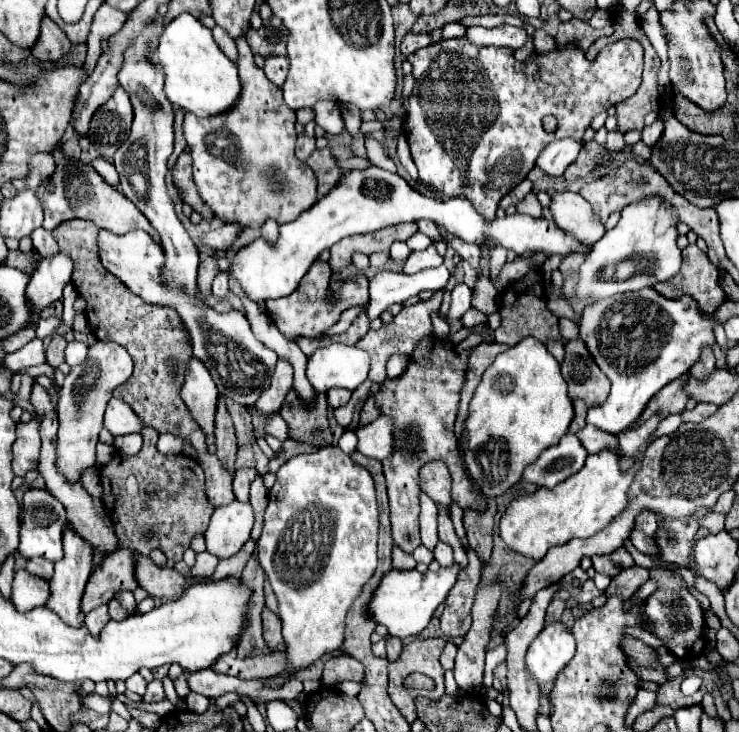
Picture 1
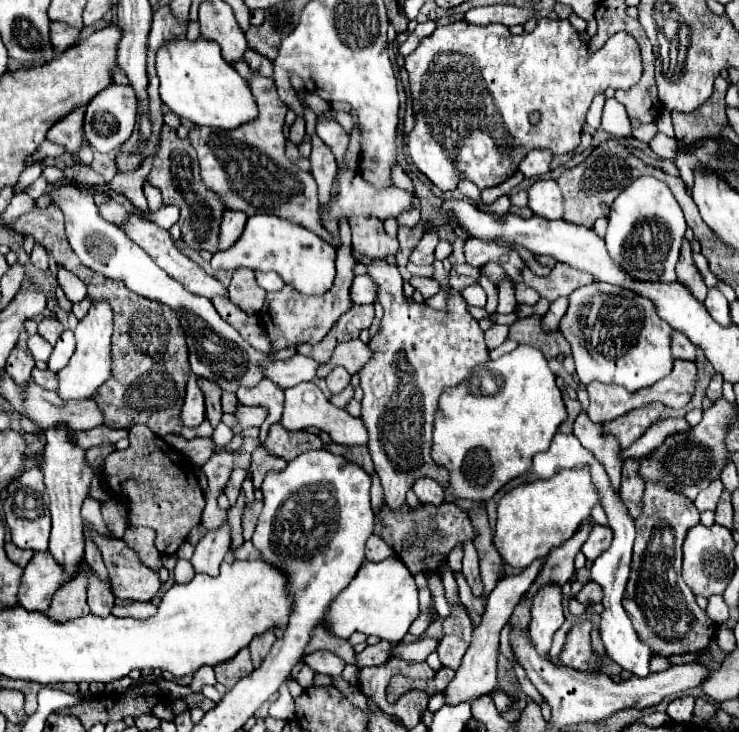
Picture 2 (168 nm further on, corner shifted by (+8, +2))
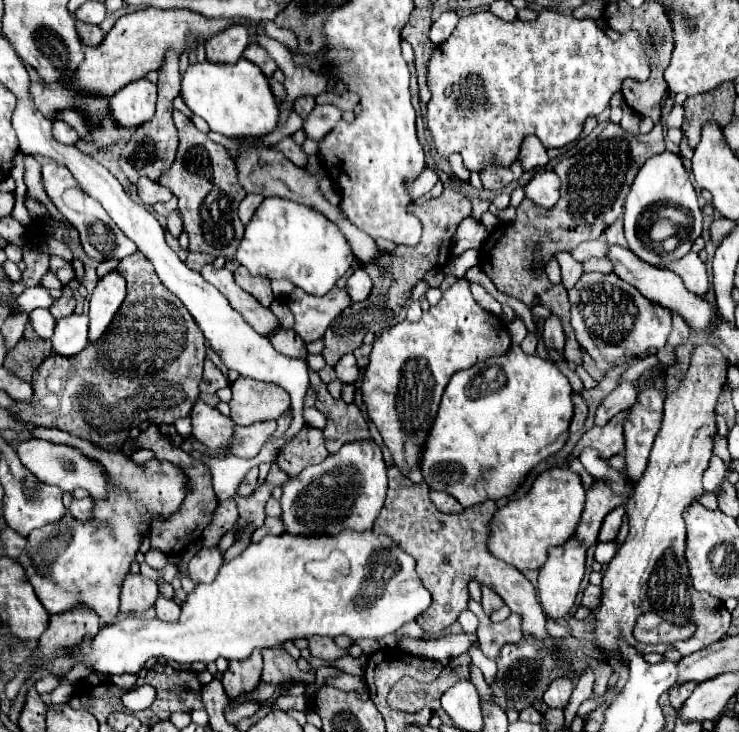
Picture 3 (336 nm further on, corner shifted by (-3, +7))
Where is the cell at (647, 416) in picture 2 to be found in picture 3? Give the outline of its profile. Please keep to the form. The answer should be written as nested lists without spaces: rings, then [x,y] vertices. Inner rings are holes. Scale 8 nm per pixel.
[[[615,416],[607,426],[593,426],[587,430],[577,444],[587,444],[599,450],[603,458],[611,458],[625,448],[623,438],[623,416]]]

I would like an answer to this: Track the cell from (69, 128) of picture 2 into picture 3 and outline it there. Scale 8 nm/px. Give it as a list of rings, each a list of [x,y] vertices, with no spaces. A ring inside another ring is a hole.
[[[61,120],[53,122],[53,138],[57,142],[61,142],[61,144],[77,144],[77,140],[79,140],[77,132],[69,124],[65,124]]]

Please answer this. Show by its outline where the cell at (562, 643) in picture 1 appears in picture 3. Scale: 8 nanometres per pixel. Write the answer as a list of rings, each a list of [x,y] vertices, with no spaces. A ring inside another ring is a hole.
[[[571,538],[563,546],[551,548],[545,566],[539,570],[539,582],[537,582],[539,600],[541,600],[545,614],[553,622],[559,622],[565,616],[569,616],[569,612],[575,604],[575,596],[579,592],[579,584],[581,584],[583,572],[585,572],[585,552],[587,552],[587,548],[583,548],[581,544],[575,544],[575,540]]]

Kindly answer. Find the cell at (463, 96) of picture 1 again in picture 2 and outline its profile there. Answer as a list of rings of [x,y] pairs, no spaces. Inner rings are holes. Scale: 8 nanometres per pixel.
[[[540,19],[536,29],[532,33],[522,33],[522,35],[512,35],[508,31],[508,27],[494,23],[494,25],[472,25],[468,21],[454,21],[448,23],[444,27],[436,27],[436,31],[426,37],[418,49],[406,57],[406,71],[410,75],[410,91],[412,91],[412,101],[414,101],[414,117],[416,117],[416,127],[414,131],[408,135],[408,153],[412,163],[442,191],[450,191],[456,189],[460,179],[468,179],[472,183],[478,185],[478,189],[486,189],[486,187],[494,187],[500,185],[502,181],[506,181],[508,177],[512,177],[516,173],[518,163],[522,161],[522,157],[532,151],[532,149],[548,149],[554,155],[562,155],[562,153],[572,153],[578,145],[580,145],[580,131],[586,123],[586,113],[590,109],[592,99],[598,93],[604,93],[608,87],[612,89],[630,89],[632,85],[636,85],[642,77],[642,59],[640,59],[640,49],[636,39],[630,33],[614,33],[602,49],[598,49],[596,53],[588,51],[588,43],[584,43],[578,35],[578,31],[570,25],[568,19]],[[532,113],[540,113],[540,119],[536,125],[530,123],[530,115]]]

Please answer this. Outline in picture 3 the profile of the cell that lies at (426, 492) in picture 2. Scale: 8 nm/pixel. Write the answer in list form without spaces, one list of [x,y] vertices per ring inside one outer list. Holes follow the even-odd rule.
[[[431,488],[429,496],[431,496],[431,502],[437,506],[437,510],[441,510],[441,512],[463,512],[463,506],[447,492],[437,492]]]

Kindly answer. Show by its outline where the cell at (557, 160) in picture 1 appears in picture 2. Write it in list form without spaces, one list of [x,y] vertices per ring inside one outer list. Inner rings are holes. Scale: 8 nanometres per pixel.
[[[532,151],[524,157],[524,161],[520,161],[518,169],[524,173],[524,177],[538,177],[550,171],[550,161],[552,161],[552,153],[550,151]]]

